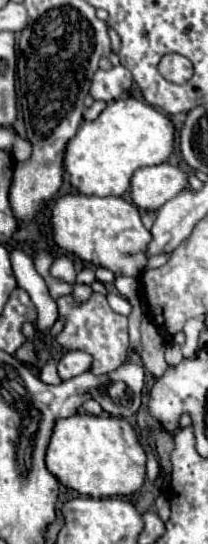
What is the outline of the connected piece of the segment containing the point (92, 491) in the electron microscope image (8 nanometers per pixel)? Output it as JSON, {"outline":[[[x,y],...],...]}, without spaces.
{"outline":[[[82,412],[58,420],[46,452],[46,466],[64,486],[92,498],[130,496],[146,480],[144,446],[136,430],[124,418],[114,416],[90,416]]]}

